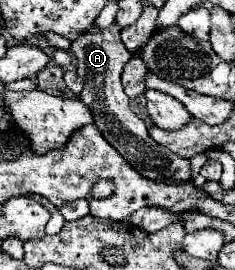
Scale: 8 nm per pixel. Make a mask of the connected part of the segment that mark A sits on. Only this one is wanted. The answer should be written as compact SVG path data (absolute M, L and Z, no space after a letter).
M109 25L107 29L93 29L79 35L71 41L69 51L77 59L77 75L83 79L81 99L91 107L91 115L95 115L93 123L101 131L101 135L145 177L149 179L173 179L173 181L187 181L191 179L189 161L167 151L167 147L155 143L149 133L147 125L141 117L131 111L129 97L121 87L121 71L125 63L131 59L131 53L123 47L119 39L119 25Z

